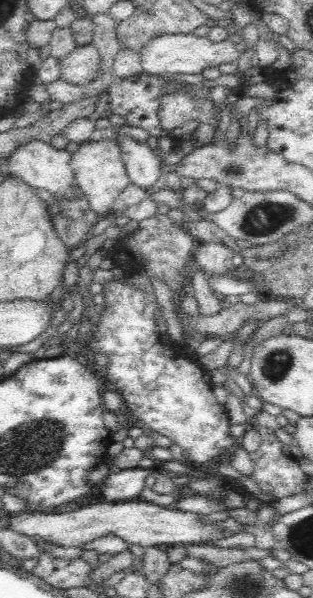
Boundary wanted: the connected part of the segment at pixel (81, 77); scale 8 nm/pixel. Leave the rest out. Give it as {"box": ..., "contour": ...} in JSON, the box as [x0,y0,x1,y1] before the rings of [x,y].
{"box":[60,44,101,85],"contour":[[[92,44],[76,49],[60,61],[63,79],[70,85],[87,85],[97,77],[101,56]]]}

